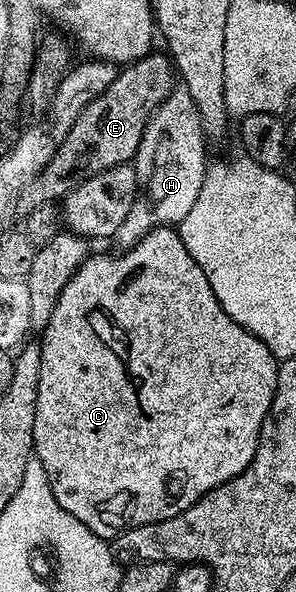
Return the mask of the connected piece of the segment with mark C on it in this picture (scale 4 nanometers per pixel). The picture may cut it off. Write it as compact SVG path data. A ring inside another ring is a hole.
M160 227L149 231L133 248L122 250L118 255L120 257L114 257L111 253L99 253L96 257L95 254L88 256L87 260L81 263L81 267L69 279L65 291L61 291L61 299L57 299L57 307L53 307L53 315L49 319L49 323L41 330L43 341L38 342L41 351L41 379L37 383L37 411L33 419L33 439L35 440L33 453L49 475L57 503L61 503L61 507L65 507L65 511L69 511L69 515L73 515L73 519L81 519L81 523L85 523L85 527L89 527L98 537L104 539L114 538L126 530L136 529L142 525L152 525L158 521L173 519L177 515L181 515L181 511L185 511L190 505L197 503L197 499L201 499L209 491L213 491L229 479L241 475L241 471L245 471L249 467L249 463L257 451L261 427L265 423L267 412L273 403L280 367L280 362L269 351L269 347L265 347L265 343L261 339L257 339L257 335L253 335L248 329L238 325L227 314L225 307L221 307L217 295L213 295L213 287L209 287L209 279L205 279L205 271L201 271L197 259L193 259L193 255L189 255L185 243L179 238L178 228Z

